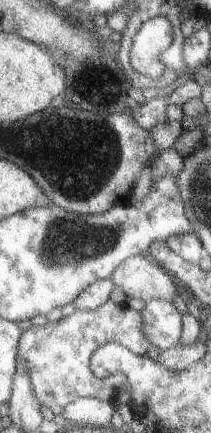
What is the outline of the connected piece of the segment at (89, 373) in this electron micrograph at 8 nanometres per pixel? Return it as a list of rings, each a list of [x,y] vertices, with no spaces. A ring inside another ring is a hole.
[[[108,300],[98,309],[76,309],[73,314],[55,322],[38,320],[34,327],[23,332],[17,357],[28,361],[38,401],[56,416],[62,416],[68,405],[80,397],[101,397],[109,391],[107,381],[94,375],[91,359],[98,348],[112,342],[126,346],[139,356],[144,356],[152,347],[144,335],[142,311],[131,309],[126,301],[114,303]]]

